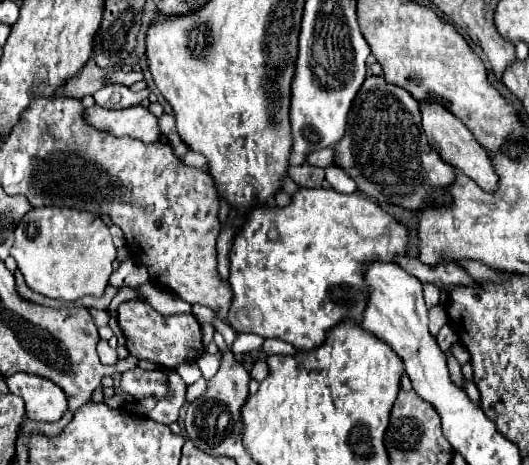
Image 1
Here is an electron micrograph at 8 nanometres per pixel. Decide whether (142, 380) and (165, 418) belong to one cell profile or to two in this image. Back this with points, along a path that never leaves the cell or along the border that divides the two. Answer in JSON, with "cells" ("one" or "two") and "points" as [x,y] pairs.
{"cells":"two","points":[[158,400],[167,398],[169,396],[169,382],[166,376],[166,372],[164,372],[163,369]]}

